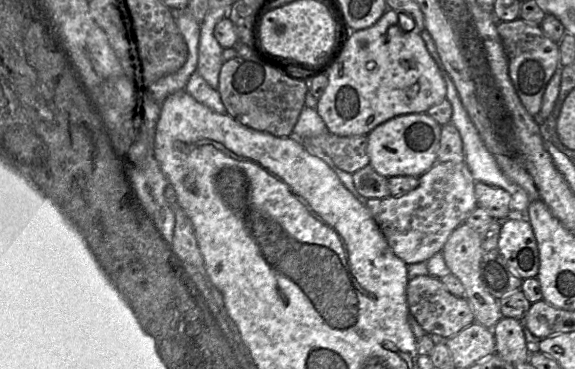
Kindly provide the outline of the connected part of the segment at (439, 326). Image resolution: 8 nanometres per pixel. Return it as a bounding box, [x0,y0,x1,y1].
[406,275,475,338]

